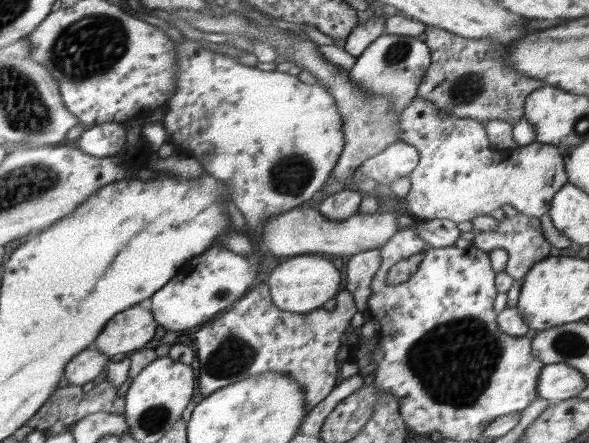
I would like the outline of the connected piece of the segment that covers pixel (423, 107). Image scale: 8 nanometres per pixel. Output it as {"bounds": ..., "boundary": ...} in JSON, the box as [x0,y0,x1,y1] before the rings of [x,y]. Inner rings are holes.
{"bounds":[398,97,569,224],"boundary":[[[420,97],[401,113],[398,139],[419,149],[419,163],[408,176],[411,188],[405,196],[417,220],[451,219],[458,224],[477,215],[498,215],[506,204],[521,214],[539,218],[548,213],[556,192],[569,182],[562,149],[554,145],[532,142],[519,146],[500,157],[498,163],[480,120],[446,115]]]}

